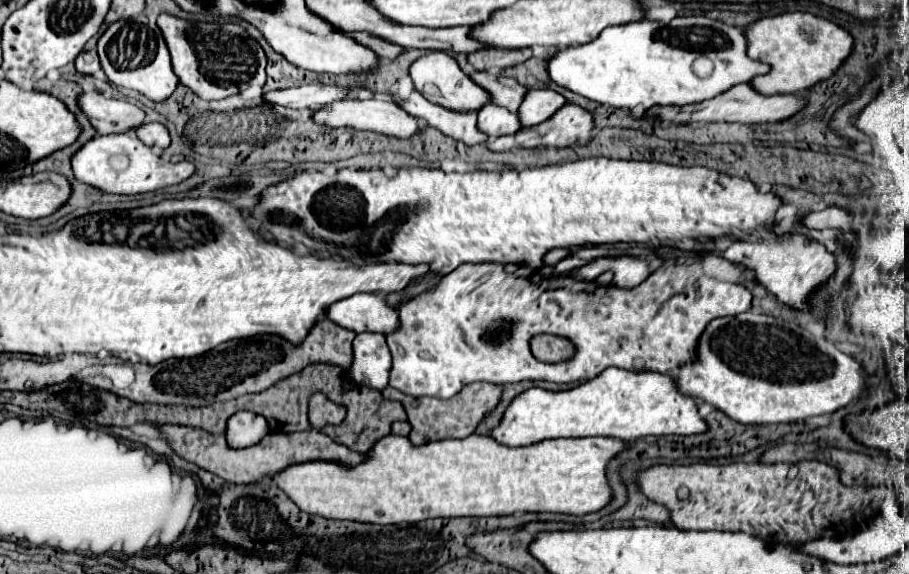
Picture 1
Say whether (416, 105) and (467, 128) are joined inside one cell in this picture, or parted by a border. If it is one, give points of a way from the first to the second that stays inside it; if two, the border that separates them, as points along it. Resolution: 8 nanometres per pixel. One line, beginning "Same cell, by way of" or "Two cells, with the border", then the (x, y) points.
Same cell, by way of (434, 118), (467, 120)

